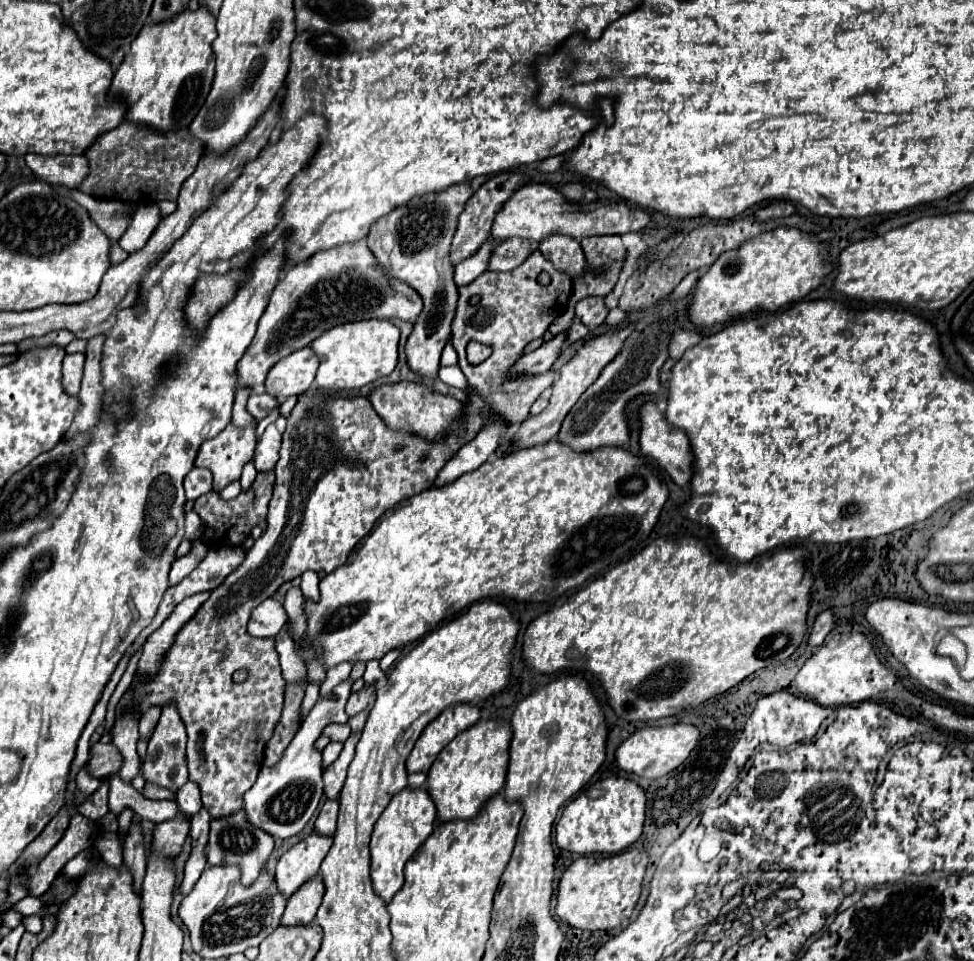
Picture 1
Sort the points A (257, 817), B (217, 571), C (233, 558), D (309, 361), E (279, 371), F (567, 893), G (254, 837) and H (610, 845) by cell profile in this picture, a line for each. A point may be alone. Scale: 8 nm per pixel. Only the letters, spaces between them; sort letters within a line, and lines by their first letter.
A
B C
D E
F
G
H

